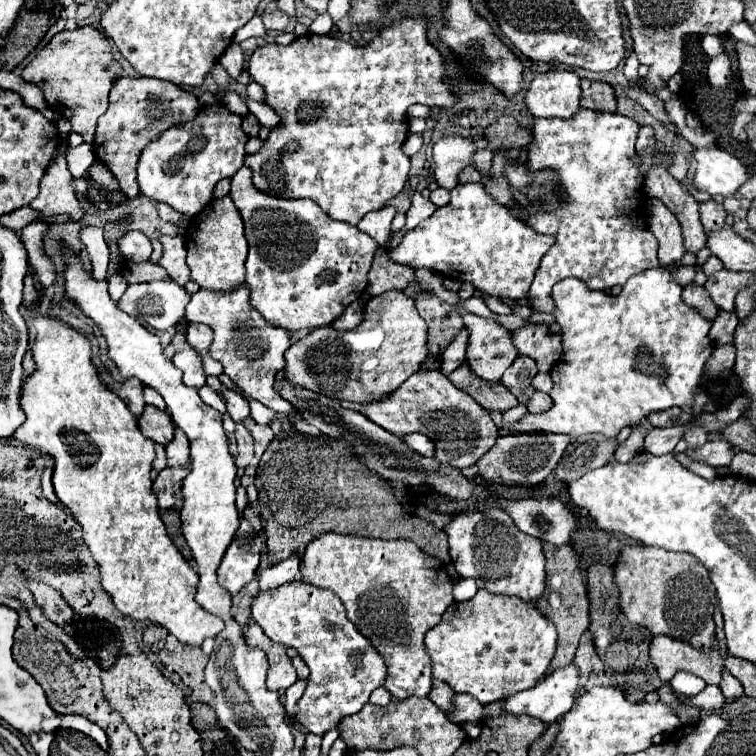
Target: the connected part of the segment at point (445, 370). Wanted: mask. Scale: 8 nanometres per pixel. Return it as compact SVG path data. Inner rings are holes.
M466 330L458 332L452 340L452 344L442 354L442 374L448 376L452 370L456 370L466 360Z

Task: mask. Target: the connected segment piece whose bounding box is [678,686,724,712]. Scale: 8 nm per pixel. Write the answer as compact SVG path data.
M706 686L704 692L696 694L696 696L690 696L690 698L678 698L678 704L686 704L686 706L694 706L694 708L700 708L704 712L712 712L712 710L718 710L722 708L724 704L724 696L720 694L720 688L718 686Z

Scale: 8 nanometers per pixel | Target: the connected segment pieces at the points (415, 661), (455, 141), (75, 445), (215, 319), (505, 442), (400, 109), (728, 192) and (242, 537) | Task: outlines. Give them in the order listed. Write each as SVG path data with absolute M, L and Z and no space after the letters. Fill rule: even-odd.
M324 534L308 544L302 558L302 578L312 586L332 590L346 606L348 620L384 654L388 666L384 686L394 698L428 696L432 690L432 664L424 650L424 634L440 622L444 610L454 602L452 578L444 562L424 554L410 540Z
M444 136L434 144L434 178L438 186L452 190L458 184L458 174L474 166L474 152L476 144L472 138L464 136Z
M32 302L32 304L22 304L20 308L22 316L28 320L28 324L34 328L36 332L36 340L32 344L32 352L34 352L34 360L36 360L36 372L28 378L28 382L22 384L22 408L26 412L26 422L16 430L14 434L14 440L18 442L24 442L28 446L32 446L34 450L40 450L40 452L46 452L54 458L54 490L56 490L56 496L58 500L70 510L70 514L74 516L74 520L82 526L82 534L84 534L84 542L88 546L88 550L92 552L94 560L98 562L100 566L100 582L102 582L102 588L112 596L114 600L114 606L128 618L132 620L146 620L146 622L154 622L158 626L164 626L170 634L174 634L182 644L188 644L188 646L202 646L204 638L214 638L216 634L220 634L220 630L224 628L224 622L206 612L202 606L196 604L194 600L194 594L196 594L196 584L198 584L198 574L190 568L190 564L184 560L184 556L178 552L178 548L172 544L172 540L168 538L166 534L166 528L164 528L164 522L160 520L160 514L158 514L158 506L156 506L156 496L152 494L152 460L156 456L154 452L154 442L144 438L138 424L136 424L136 418L130 414L130 410L126 408L126 404L118 398L118 394L110 392L100 380L98 380L98 374L96 374L96 368L92 366L90 362L90 340L82 334L78 334L76 330L72 330L70 326L64 326L60 320L54 320L54 318L48 318L40 312L40 302Z
M246 286L234 288L232 292L198 290L192 294L184 316L188 322L206 324L214 332L210 356L222 362L224 374L244 394L276 412L292 412L292 404L274 390L274 376L284 368L284 352L290 346L290 334L260 318L260 312L256 312L250 304L250 292Z
M508 434L498 436L496 444L476 462L484 480L508 486L536 486L548 478L562 458L570 438L564 434Z
M404 14L400 20L392 20L390 26L386 26L370 44L366 46L352 46L350 42L344 42L340 38L332 38L332 36L318 36L318 34L308 34L308 36L300 36L296 38L292 44L288 46L280 46L280 44L266 44L262 48L258 48L250 60L248 60L248 74L254 78L254 82L258 82L264 92L266 98L264 102L276 110L276 114L282 118L280 124L270 130L268 140L264 140L264 146L252 154L244 158L244 164L252 168L254 176L254 186L266 194L278 196L278 198L310 198L314 200L330 218L334 220L342 220L348 224L358 224L368 212L372 210L380 210L386 206L386 202L390 198L394 198L402 188L404 182L408 178L410 172L410 158L402 152L402 144L408 138L408 116L406 110L412 104L428 104L432 108L452 108L458 102L458 94L454 94L450 90L450 86L446 84L446 68L444 68L444 58L442 54L428 42L426 30L428 30L430 20L426 16L410 16Z
M718 146L696 148L692 156L696 160L694 184L710 196L732 196L748 178L746 166Z
M242 518L240 528L218 568L218 584L230 594L238 594L256 574L260 564L260 548L260 536L254 532L250 522Z

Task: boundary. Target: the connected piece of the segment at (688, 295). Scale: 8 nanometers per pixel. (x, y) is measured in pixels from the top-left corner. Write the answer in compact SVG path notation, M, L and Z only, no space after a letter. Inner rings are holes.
M690 282L688 286L684 286L682 290L682 300L694 308L702 318L706 318L708 322L714 322L714 318L718 316L718 306L712 304L712 298L708 296L708 292L700 286L696 286L694 282Z

